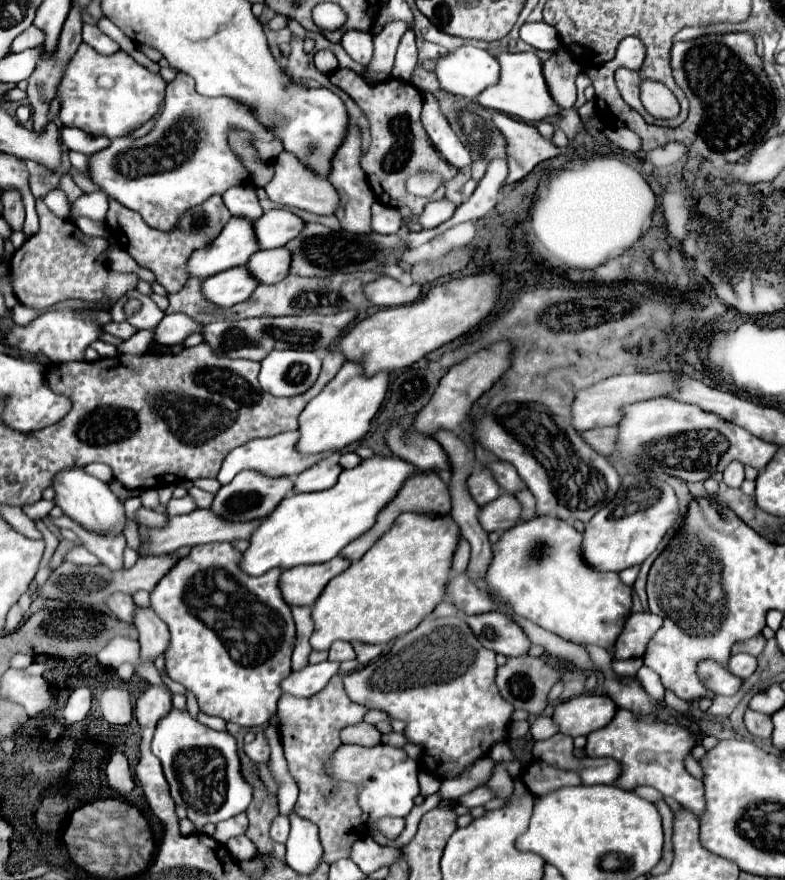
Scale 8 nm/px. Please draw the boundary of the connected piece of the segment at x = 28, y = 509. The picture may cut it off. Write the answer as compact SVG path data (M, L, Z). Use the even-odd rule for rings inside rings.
M39 500L37 504L25 506L23 512L25 512L29 518L45 518L53 506L55 506L53 500Z

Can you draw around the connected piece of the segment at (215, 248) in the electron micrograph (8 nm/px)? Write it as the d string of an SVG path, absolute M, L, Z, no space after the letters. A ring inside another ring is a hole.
M231 218L221 234L205 248L195 250L185 266L189 278L205 280L211 274L243 266L259 246L253 234L253 222L247 218Z

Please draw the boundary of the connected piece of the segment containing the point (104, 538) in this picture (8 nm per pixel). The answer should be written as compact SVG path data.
M53 518L51 520L59 528L69 528L71 532L77 534L77 538L83 542L83 546L93 552L101 564L109 566L111 570L121 570L123 568L123 548L125 548L125 538L121 534L89 534L89 530L77 526L71 518Z

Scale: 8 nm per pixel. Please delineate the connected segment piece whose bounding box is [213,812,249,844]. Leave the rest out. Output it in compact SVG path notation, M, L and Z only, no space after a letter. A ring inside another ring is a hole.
M241 812L241 814L237 814L237 816L233 816L233 818L225 820L225 822L219 822L219 824L217 824L217 830L215 830L215 834L213 834L213 838L215 838L217 842L225 844L229 838L239 836L239 834L245 834L247 824L249 824L247 814Z

